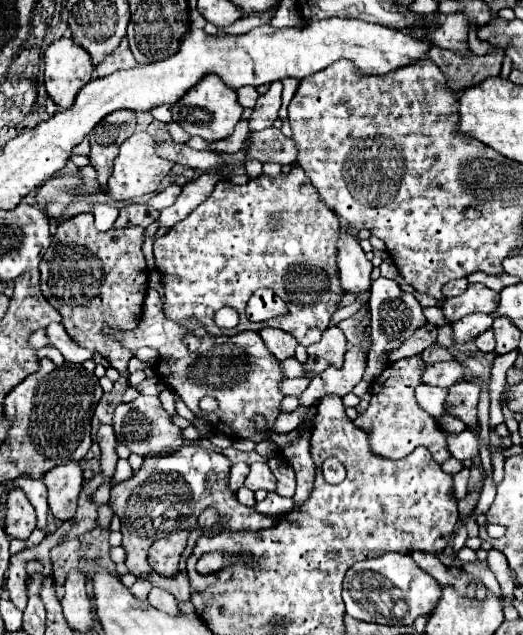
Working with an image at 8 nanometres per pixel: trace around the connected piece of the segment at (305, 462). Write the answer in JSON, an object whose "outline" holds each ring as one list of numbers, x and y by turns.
{"outline":[[299,426,297,430,289,434,271,434,267,440,275,442,279,450,283,452,283,458,293,466,296,476,296,490,293,496,295,506,303,504,311,490,315,480,315,464,309,454,309,436,311,430,305,426]]}

